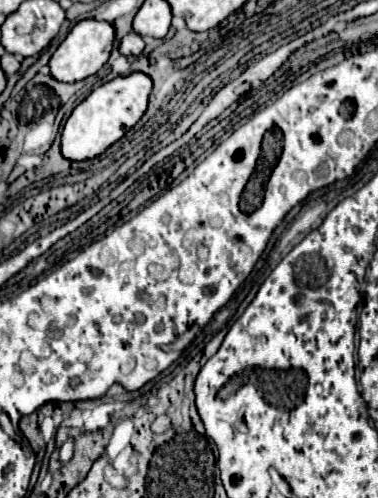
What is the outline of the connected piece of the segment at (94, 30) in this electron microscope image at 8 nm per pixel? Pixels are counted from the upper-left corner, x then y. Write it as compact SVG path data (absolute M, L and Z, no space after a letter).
M83 19L79 21L71 33L65 37L65 41L57 47L57 51L53 53L49 67L51 67L51 75L59 81L81 81L85 77L95 75L109 59L111 49L115 43L115 27L107 21L97 21L97 19Z

